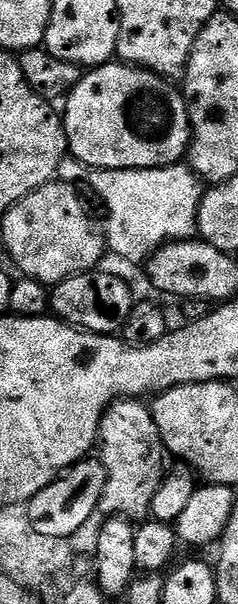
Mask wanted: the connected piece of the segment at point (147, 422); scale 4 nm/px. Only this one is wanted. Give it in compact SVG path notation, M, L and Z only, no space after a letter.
M121 399L104 412L100 421L98 459L108 476L106 491L100 501L100 509L105 514L129 519L147 518L152 511L154 495L158 495L158 487L164 482L164 440L158 431L158 423L154 423L151 408L144 404L140 399Z

